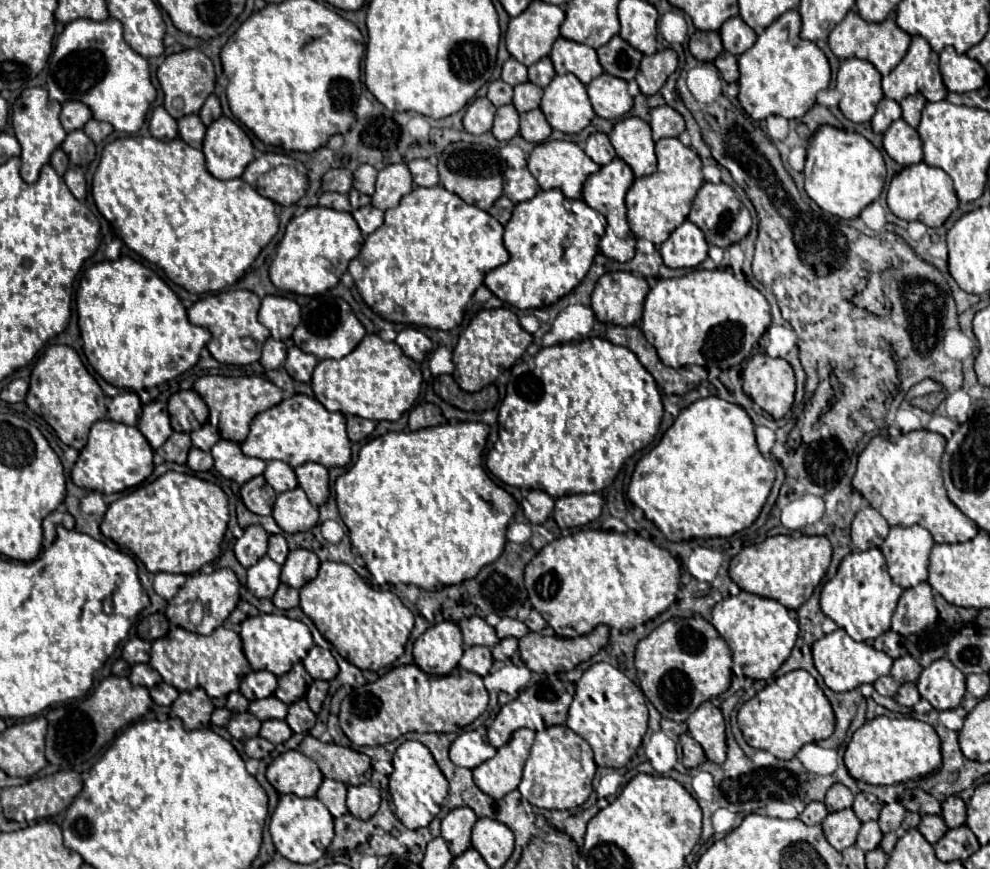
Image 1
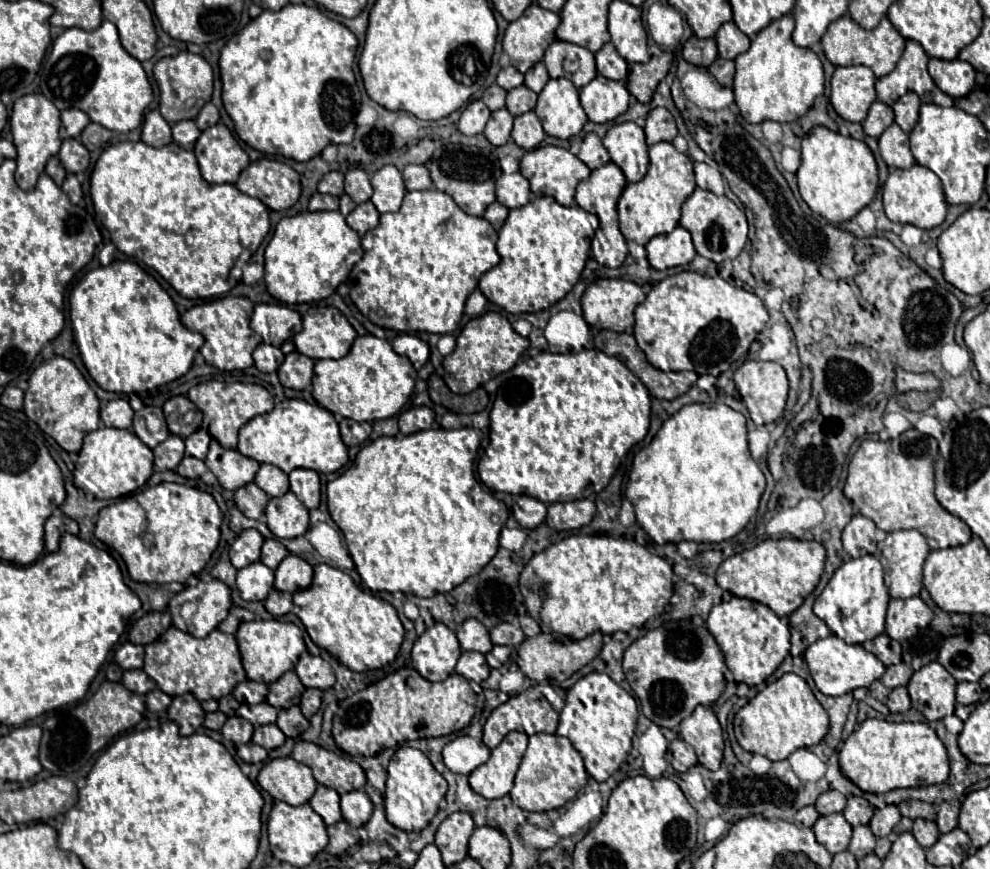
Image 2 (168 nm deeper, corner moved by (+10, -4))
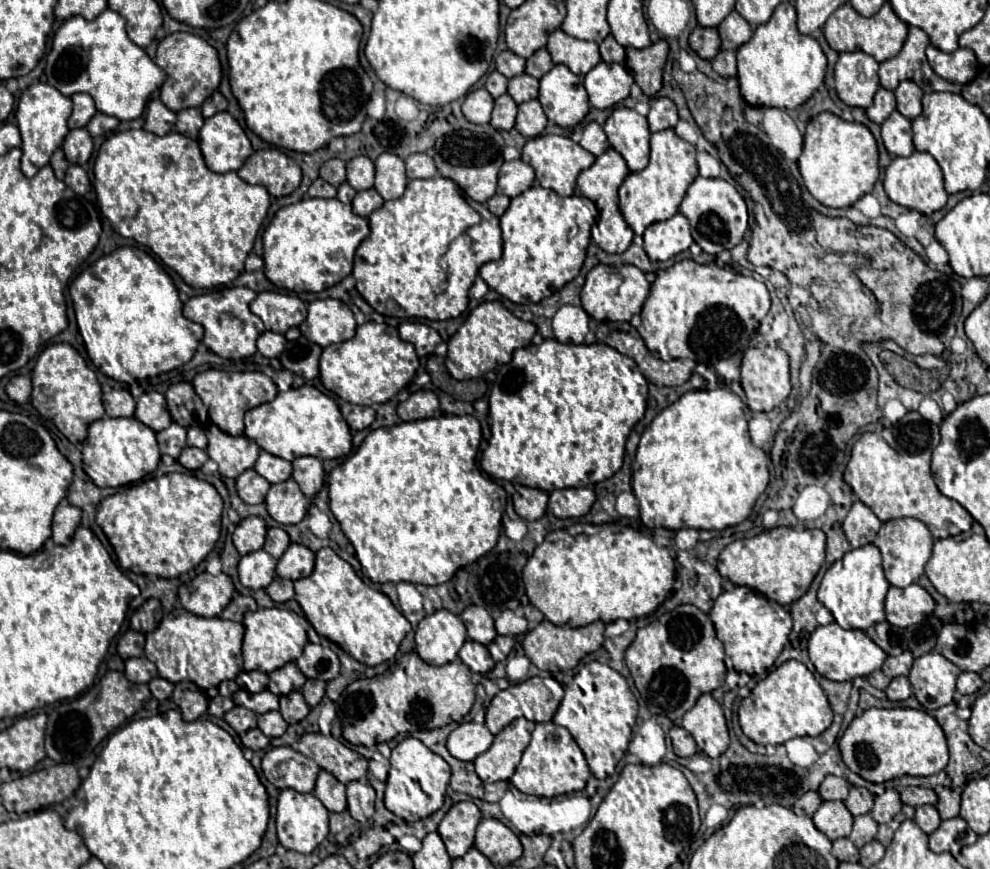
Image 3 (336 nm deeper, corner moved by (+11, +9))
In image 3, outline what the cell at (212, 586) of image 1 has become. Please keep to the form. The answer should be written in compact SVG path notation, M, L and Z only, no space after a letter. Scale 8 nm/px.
M202 572L190 584L182 584L178 594L182 606L188 612L204 618L214 618L222 614L222 610L232 598L232 592L234 592L232 580L226 574L212 576L208 572Z

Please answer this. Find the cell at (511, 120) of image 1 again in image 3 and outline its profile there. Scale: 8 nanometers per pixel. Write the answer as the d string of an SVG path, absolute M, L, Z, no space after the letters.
M504 94L494 104L494 112L492 112L490 124L496 130L512 130L514 124L516 124L516 114L518 114L518 104L512 100L512 96Z

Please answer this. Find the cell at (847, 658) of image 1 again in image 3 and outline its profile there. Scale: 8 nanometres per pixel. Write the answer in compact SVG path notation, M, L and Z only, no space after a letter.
M832 622L828 626L818 626L814 630L814 634L808 640L808 652L810 652L810 660L816 668L816 672L822 674L824 678L836 680L836 682L852 680L858 676L862 676L862 678L870 676L886 660L886 652L882 648L878 648L862 630L844 630L836 622Z

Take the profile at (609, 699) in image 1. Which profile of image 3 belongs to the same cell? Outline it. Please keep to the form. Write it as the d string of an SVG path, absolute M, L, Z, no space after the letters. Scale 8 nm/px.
M588 662L572 680L570 686L566 686L564 700L560 702L554 724L564 726L580 750L586 756L586 762L590 766L590 772L604 780L614 774L616 764L622 760L622 756L628 750L628 742L632 736L632 726L636 724L638 714L638 702L628 688L626 678L612 670L608 664L600 662Z

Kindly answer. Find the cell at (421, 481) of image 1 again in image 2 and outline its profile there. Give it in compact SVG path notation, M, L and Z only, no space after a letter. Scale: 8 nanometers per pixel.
M461 427L459 429L436 428L427 429L427 431L417 431L409 435L398 433L393 437L379 437L375 441L371 441L369 445L365 445L353 465L349 469L345 469L337 479L327 483L327 505L329 505L329 513L333 517L333 521L337 523L337 527L343 531L345 543L347 543L347 551L355 561L355 569L361 575L363 583L371 589L371 591L403 591L403 593L413 593L417 597L431 597L435 593L447 593L453 587L457 587L459 583L463 583L467 577L475 575L475 571L481 571L497 553L499 549L499 531L505 527L507 521L507 507L505 503L501 503L499 499L495 499L491 493L487 493L481 483L475 479L473 473L473 461L477 457L477 449L479 449L479 433L471 427Z

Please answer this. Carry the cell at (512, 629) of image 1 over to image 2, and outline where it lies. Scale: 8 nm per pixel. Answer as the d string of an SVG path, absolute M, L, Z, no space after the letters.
M499 623L491 629L491 641L495 645L517 647L517 645L521 645L523 639L525 639L525 633L521 631L521 627L511 625L511 623Z

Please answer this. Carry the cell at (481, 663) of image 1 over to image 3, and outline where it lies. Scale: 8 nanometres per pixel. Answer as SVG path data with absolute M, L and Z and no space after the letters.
M466 640L458 656L472 672L478 672L478 674L488 674L494 668L494 660L492 660L488 648L474 640Z

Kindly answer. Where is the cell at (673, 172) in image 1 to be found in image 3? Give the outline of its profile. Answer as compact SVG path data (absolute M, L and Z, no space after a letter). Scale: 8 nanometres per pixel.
M672 128L652 134L650 148L652 148L650 164L640 172L630 172L628 178L620 186L622 216L628 222L628 226L634 230L634 234L638 234L638 236L642 236L646 226L672 218L680 208L686 188L698 176L694 144L676 136L676 132Z

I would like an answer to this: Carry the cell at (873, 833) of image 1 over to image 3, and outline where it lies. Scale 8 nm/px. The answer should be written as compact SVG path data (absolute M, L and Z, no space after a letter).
M862 814L862 816L854 818L854 828L848 838L854 842L854 846L862 848L864 844L868 844L876 838L876 832L878 832L878 824L874 822L874 818L870 814Z

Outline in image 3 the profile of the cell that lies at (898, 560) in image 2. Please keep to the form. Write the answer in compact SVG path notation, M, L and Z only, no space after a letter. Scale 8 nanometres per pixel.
M900 518L900 520L882 522L878 536L874 540L874 546L878 546L878 550L882 552L884 574L888 578L888 582L898 588L906 588L906 586L918 582L918 578L924 574L924 566L932 554L932 544L934 544L934 538L932 538L928 526L916 518Z

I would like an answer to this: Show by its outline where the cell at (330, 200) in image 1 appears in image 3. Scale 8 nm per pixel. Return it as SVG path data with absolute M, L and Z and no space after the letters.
M316 178L308 190L308 194L312 198L336 198L336 188L330 186L328 182L324 182L322 178Z

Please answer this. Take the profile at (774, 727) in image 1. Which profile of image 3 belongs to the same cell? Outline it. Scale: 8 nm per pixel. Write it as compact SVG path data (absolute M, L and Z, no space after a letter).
M788 660L754 686L738 710L742 732L756 744L784 744L796 736L818 736L832 724L832 708L814 674L798 660Z

